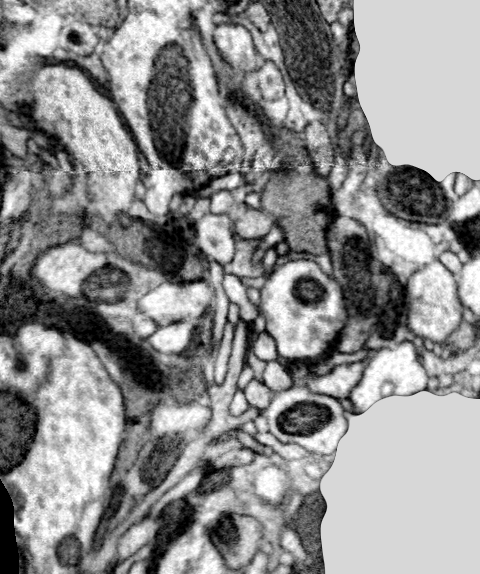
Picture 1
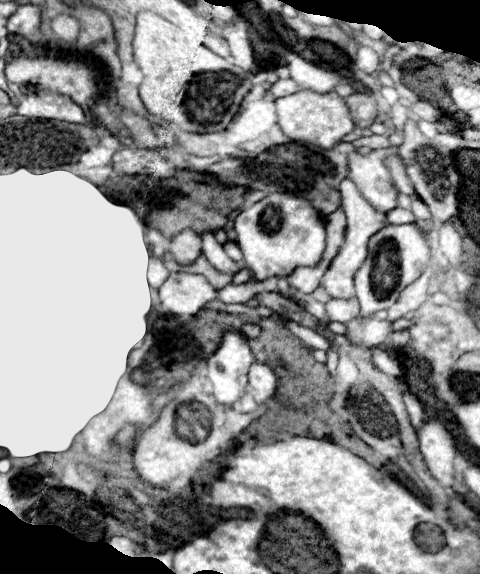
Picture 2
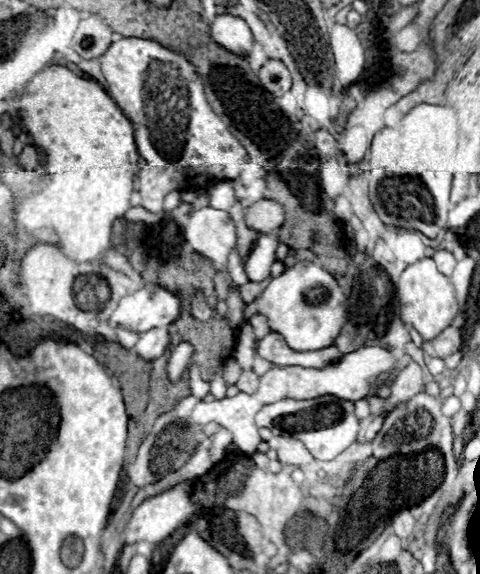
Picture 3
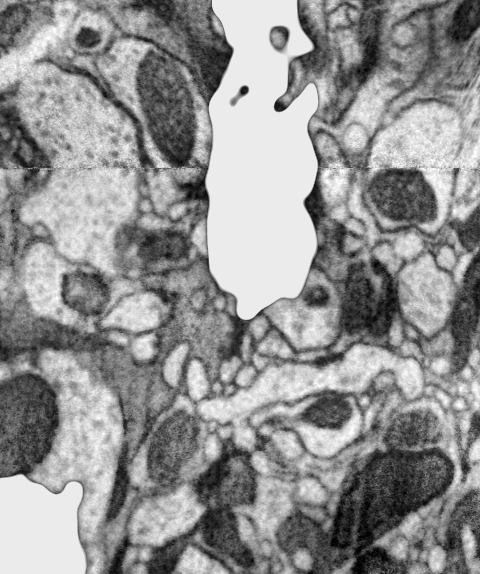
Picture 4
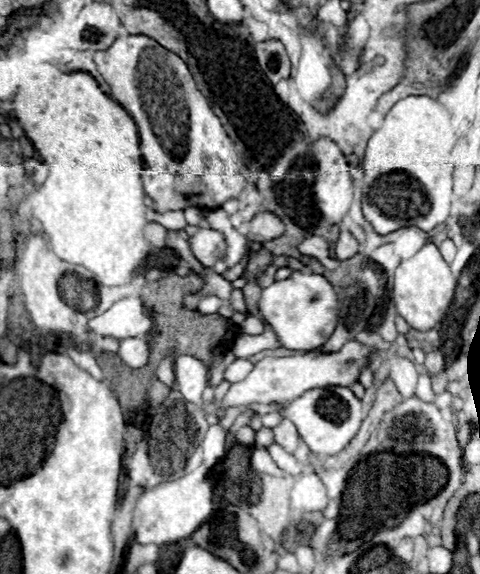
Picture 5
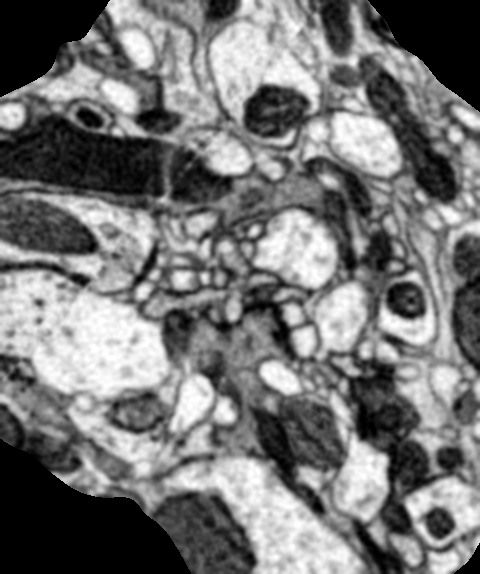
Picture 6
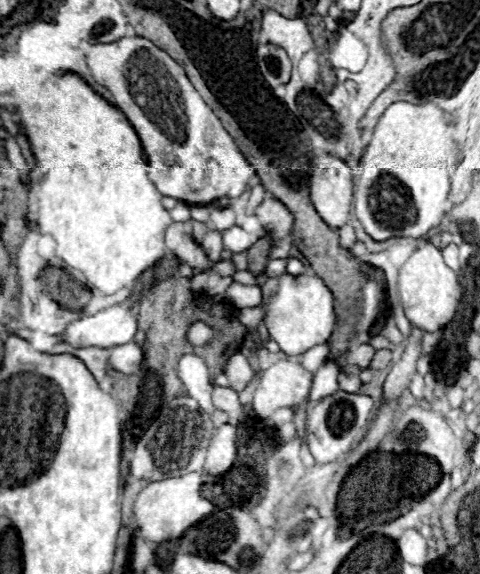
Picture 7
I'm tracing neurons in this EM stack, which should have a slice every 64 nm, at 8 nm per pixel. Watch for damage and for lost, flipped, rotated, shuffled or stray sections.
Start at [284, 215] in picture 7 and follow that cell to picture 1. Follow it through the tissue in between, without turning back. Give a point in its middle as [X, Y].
[253, 224]

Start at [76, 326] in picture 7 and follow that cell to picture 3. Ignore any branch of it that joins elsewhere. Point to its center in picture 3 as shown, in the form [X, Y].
[152, 307]

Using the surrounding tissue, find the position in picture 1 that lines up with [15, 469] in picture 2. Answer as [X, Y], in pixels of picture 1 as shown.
[0, 138]

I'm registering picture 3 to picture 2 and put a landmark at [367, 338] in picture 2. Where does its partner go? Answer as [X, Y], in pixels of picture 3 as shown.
[235, 424]

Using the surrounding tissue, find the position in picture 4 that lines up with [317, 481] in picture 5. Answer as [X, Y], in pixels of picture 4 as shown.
[316, 482]

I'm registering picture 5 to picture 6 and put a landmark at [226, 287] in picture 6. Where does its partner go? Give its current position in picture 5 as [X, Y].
[225, 284]

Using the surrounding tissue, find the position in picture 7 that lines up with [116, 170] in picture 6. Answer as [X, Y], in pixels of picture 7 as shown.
[256, 118]

